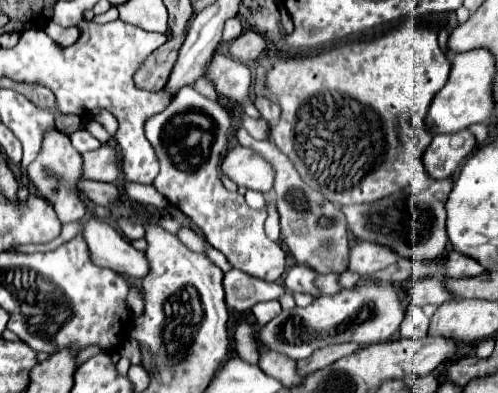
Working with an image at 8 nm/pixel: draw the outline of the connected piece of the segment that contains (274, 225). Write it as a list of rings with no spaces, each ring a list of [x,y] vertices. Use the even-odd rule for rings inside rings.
[[[273,203],[268,205],[267,212],[268,217],[265,222],[265,232],[270,233],[271,239],[277,241],[280,238],[280,222],[279,214]]]

